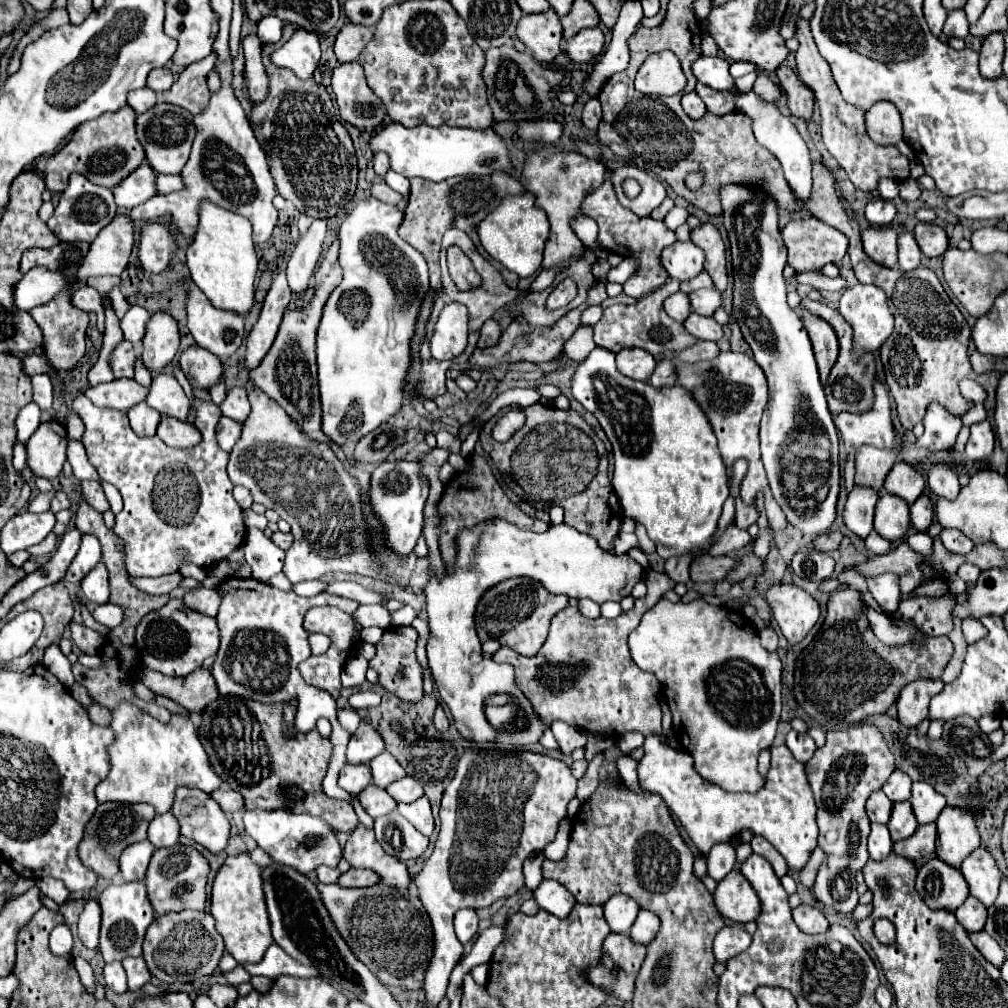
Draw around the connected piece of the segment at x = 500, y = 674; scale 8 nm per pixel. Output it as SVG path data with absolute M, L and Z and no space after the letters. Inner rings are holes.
M490 520L474 530L462 532L458 538L458 558L454 572L446 574L440 582L432 578L424 590L430 624L430 640L426 646L428 664L436 680L438 694L448 706L460 736L476 744L502 744L504 740L538 742L546 728L540 716L536 716L528 698L520 692L520 688L516 688L514 668L510 664L498 664L492 658L482 656L480 640L474 630L474 610L480 596L488 588L508 578L528 576L542 582L554 594L566 594L568 598L576 600L590 598L598 604L604 604L608 600L620 602L624 596L628 596L628 588L632 588L632 584L642 578L642 572L644 570L628 554L612 556L598 546L594 536L582 534L566 524L550 526L548 532L536 534L522 530L506 520ZM492 694L510 694L518 700L518 704L522 704L522 710L528 718L526 730L514 736L500 734L498 740L498 732L484 716L486 698Z

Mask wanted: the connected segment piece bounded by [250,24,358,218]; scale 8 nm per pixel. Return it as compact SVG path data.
M284 24L282 40L262 48L262 60L270 78L270 94L262 104L254 104L250 124L264 134L268 168L278 194L312 218L332 218L342 212L354 196L358 178L356 154L348 130L336 118L326 88L314 80L298 80L292 70L272 64L270 54L286 44L292 32L294 26Z

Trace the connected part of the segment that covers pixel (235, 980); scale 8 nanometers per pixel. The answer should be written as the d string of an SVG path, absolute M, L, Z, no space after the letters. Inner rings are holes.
M238 964L234 970L226 972L226 980L228 980L228 984L238 986L238 984L242 984L242 982L250 982L250 974L244 970L244 966Z

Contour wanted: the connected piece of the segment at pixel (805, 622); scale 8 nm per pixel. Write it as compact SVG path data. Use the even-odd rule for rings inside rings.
M772 584L764 598L786 640L792 644L800 642L820 616L818 602L794 584Z

